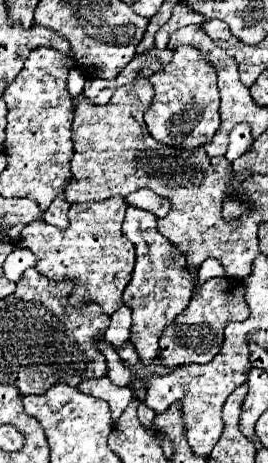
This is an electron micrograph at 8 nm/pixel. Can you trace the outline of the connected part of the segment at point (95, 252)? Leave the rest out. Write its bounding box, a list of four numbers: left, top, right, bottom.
[19,197,135,315]

